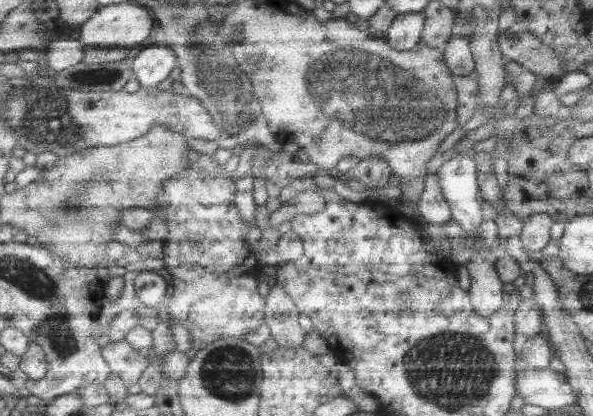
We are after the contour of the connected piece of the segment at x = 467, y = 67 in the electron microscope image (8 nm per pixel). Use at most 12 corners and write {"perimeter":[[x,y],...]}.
{"perimeter":[[449,37],[443,49],[445,65],[455,77],[477,69],[469,39]]}

